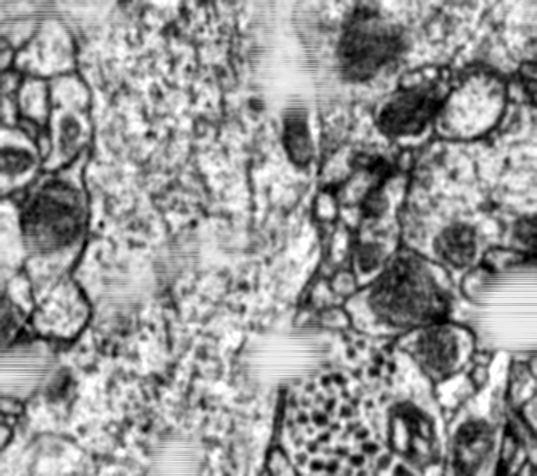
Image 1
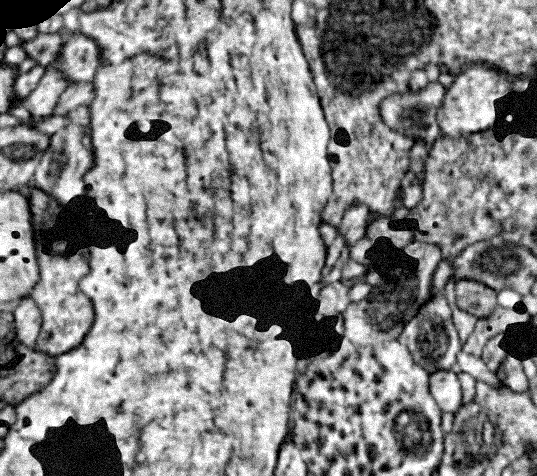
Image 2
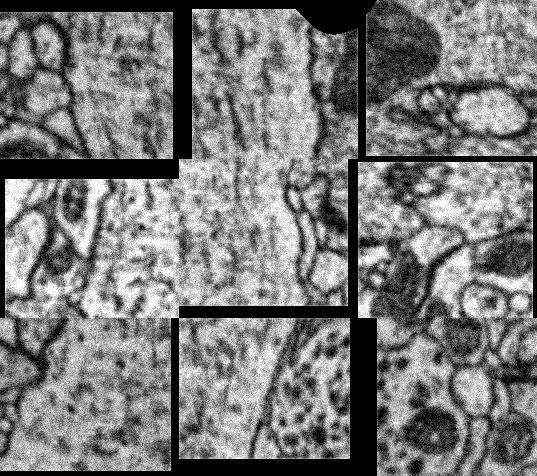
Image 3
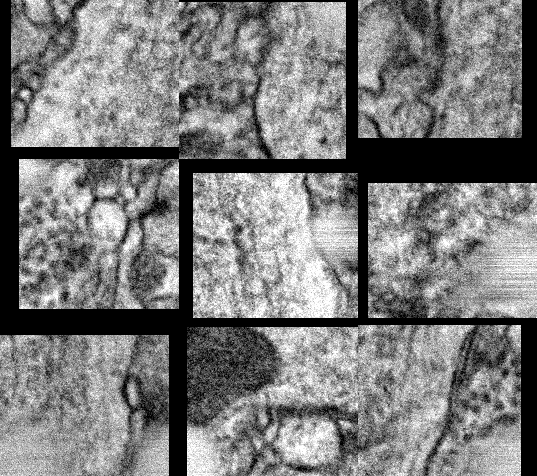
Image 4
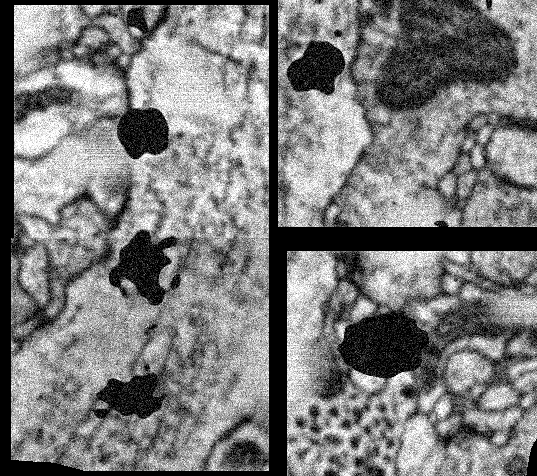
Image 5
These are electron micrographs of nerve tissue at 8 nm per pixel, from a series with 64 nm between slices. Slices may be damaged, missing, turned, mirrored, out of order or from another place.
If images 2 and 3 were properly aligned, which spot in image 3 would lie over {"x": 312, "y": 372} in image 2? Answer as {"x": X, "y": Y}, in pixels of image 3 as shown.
{"x": 301, "y": 348}

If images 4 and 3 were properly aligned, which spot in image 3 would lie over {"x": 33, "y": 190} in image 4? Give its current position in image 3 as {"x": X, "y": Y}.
{"x": 388, "y": 363}

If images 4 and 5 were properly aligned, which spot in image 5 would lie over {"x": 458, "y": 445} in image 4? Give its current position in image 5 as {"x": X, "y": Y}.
{"x": 259, "y": 436}

